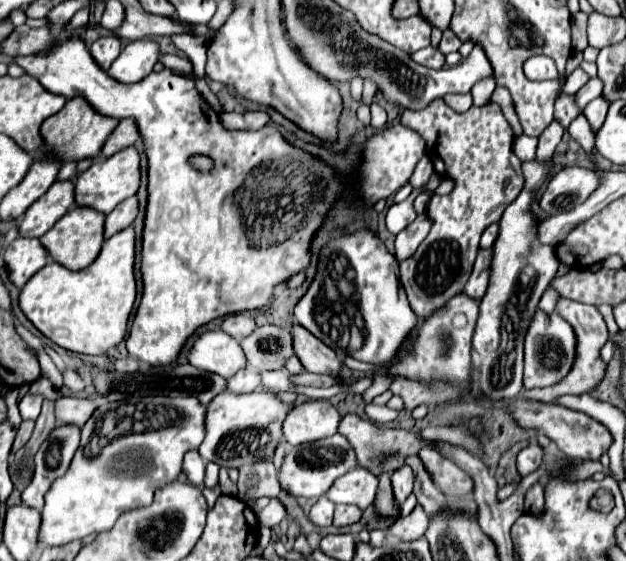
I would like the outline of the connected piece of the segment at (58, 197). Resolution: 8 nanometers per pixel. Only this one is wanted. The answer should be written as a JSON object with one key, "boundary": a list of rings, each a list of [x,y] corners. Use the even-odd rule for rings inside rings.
{"boundary":[[[55,181],[49,191],[39,197],[23,215],[19,225],[21,237],[41,237],[47,233],[75,203],[71,181]]]}

